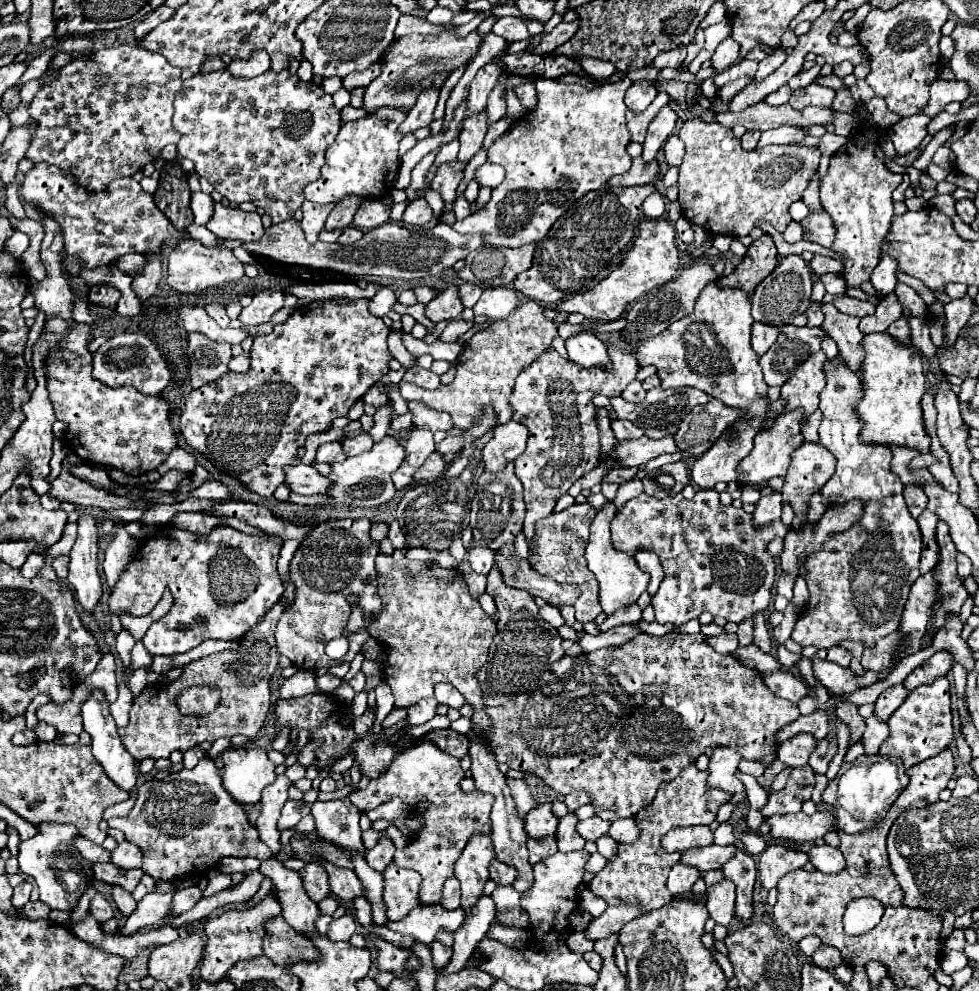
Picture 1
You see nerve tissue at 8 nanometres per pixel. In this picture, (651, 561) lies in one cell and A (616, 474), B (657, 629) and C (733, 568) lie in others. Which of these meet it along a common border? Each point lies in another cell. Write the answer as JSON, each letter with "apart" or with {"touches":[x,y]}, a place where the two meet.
{"A":"apart","B":"apart","C":{"touches":[659,563]}}

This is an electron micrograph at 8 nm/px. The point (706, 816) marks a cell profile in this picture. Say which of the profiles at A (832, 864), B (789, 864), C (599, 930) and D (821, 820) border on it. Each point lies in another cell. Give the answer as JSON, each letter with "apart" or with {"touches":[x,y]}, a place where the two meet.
{"A":"apart","B":"apart","C":{"touches":[629,902]},"D":"apart"}

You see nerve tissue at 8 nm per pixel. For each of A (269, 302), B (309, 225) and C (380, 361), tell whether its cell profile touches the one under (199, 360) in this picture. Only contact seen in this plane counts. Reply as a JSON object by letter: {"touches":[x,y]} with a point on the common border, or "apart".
{"A":"apart","B":"apart","C":{"touches":[211,381]}}

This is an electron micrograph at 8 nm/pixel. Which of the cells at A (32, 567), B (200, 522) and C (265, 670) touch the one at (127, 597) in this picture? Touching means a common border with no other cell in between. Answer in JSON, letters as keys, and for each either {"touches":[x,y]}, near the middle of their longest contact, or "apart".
{"A":"apart","B":{"touches":[194,531]},"C":{"touches":[261,618]}}

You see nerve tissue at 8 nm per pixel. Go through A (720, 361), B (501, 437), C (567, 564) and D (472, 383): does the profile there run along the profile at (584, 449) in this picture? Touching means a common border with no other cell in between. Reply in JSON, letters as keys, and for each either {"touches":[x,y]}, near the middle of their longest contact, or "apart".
{"A":{"touches":[636,359]},"B":{"touches":[527,438]},"C":{"touches":[534,528]},"D":{"touches":[515,380]}}

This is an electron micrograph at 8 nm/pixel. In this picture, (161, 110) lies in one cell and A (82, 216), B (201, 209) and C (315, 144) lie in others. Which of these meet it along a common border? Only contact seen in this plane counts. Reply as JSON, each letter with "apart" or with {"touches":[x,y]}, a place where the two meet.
{"A":{"touches":[74,177]},"B":"apart","C":{"touches":[173,113]}}

